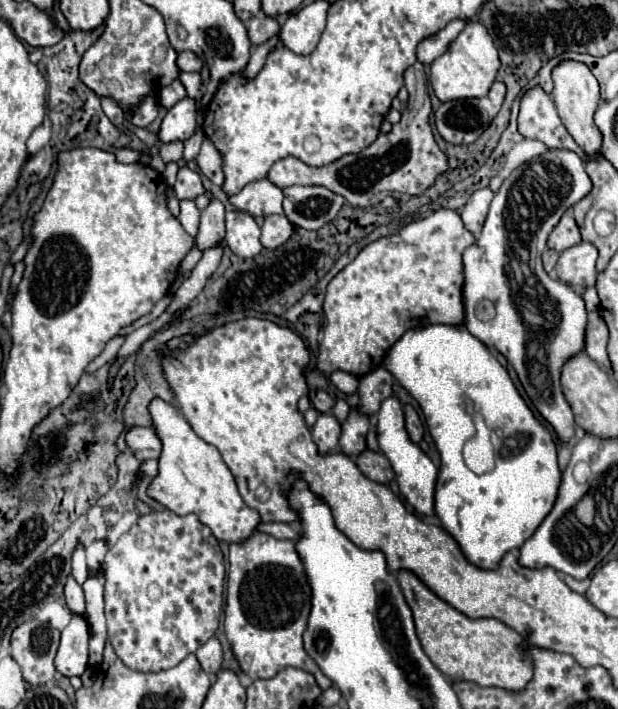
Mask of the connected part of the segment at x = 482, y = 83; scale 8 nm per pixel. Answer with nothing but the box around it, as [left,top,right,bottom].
[429,20,499,102]

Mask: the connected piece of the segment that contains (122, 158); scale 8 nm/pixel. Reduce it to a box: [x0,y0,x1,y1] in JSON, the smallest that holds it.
[115,148,141,164]

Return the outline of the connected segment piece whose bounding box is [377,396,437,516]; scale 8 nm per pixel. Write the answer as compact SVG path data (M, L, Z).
M389 396L379 412L379 424L377 424L377 440L379 448L383 454L389 458L395 480L399 478L399 492L405 496L405 500L419 512L419 514L433 514L433 490L435 490L435 480L437 480L437 466L431 462L431 458L409 438L405 430L405 416L403 416L403 406L395 396Z

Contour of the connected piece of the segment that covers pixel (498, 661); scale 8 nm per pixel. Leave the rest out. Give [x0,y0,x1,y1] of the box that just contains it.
[397,570,533,692]

